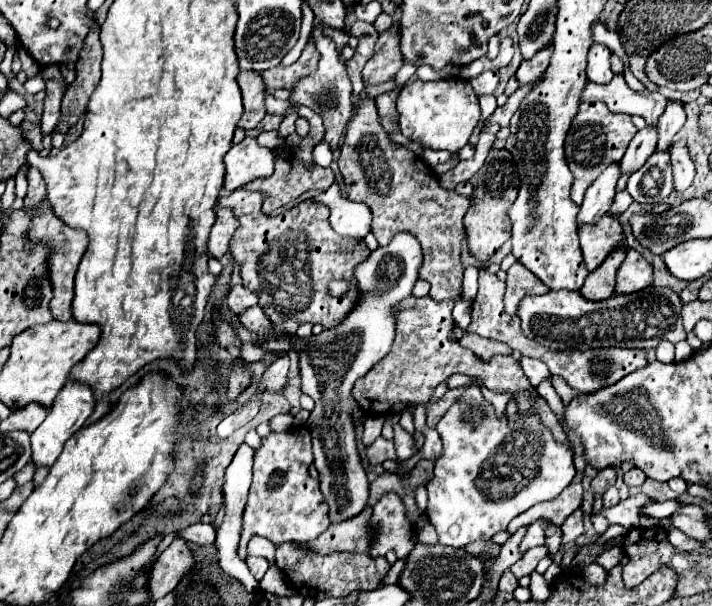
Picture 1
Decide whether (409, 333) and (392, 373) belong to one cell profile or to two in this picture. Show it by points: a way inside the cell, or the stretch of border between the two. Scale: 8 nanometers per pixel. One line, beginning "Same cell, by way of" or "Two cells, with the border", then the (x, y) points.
Same cell, by way of (402, 354)

